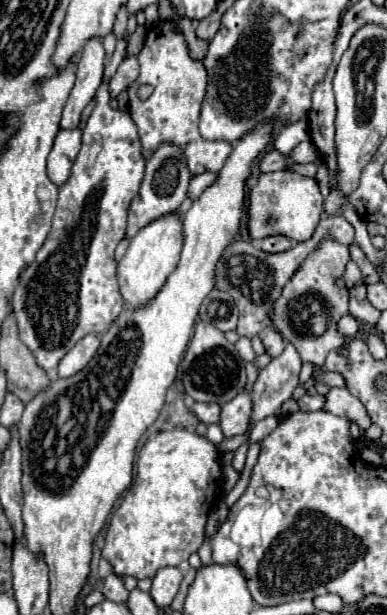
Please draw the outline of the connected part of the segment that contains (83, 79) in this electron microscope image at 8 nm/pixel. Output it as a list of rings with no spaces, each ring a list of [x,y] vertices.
[[[92,38],[92,40],[88,40],[82,54],[78,56],[76,82],[74,82],[74,88],[70,92],[70,98],[64,106],[62,120],[60,120],[62,130],[78,128],[82,110],[96,96],[96,90],[102,84],[102,72],[104,72],[102,38]]]

